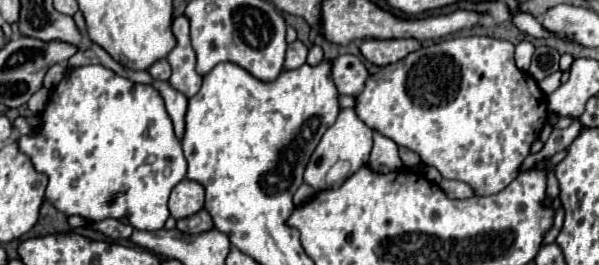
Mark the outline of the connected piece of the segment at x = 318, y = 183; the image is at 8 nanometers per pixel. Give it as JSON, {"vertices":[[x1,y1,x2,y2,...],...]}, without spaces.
{"vertices":[[344,108,338,116,338,120,326,130,326,134,322,136,320,144,316,146,314,154,310,156,310,162,306,166,306,172,304,172,304,182,310,184,316,192,322,192,328,188,326,184,326,174,328,170,338,162,338,160,346,160,352,164,350,168,350,174,356,172,356,168,362,168,366,162,368,162,368,156,370,156,370,150,372,150,372,130,358,118,358,114,352,110,352,108]]}

